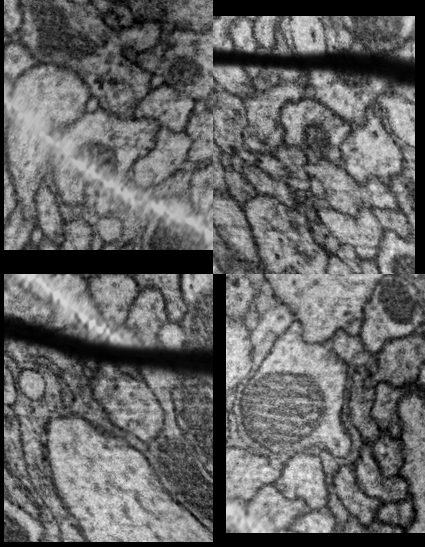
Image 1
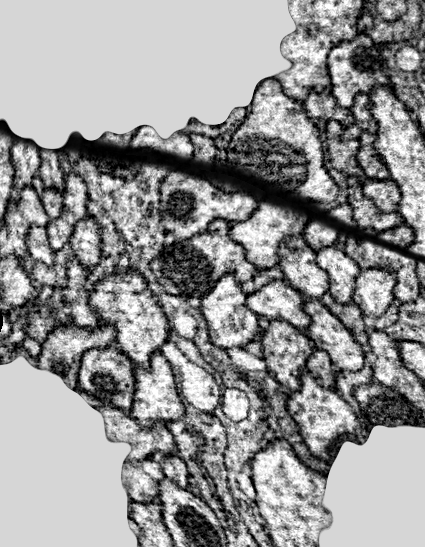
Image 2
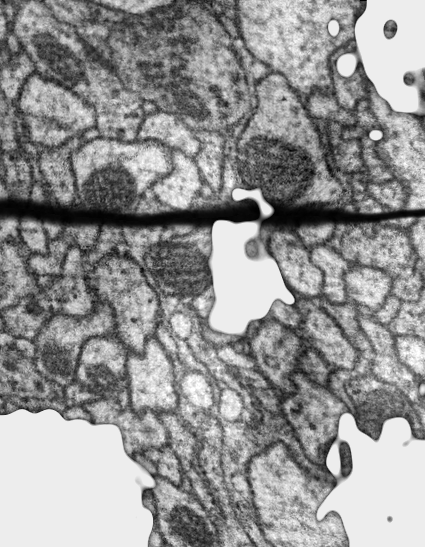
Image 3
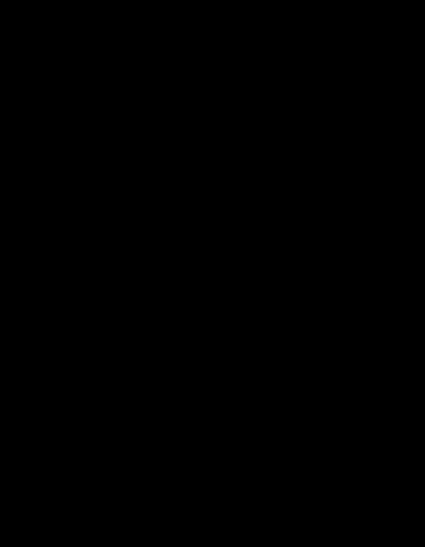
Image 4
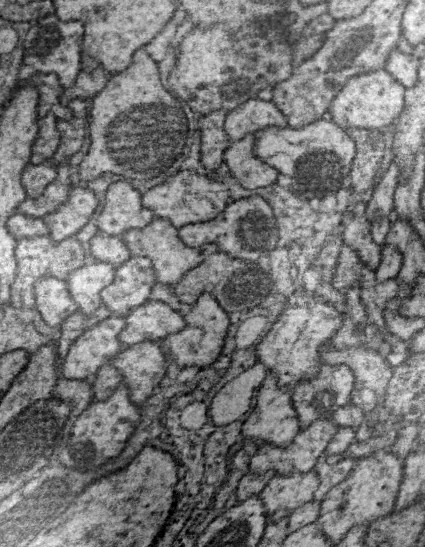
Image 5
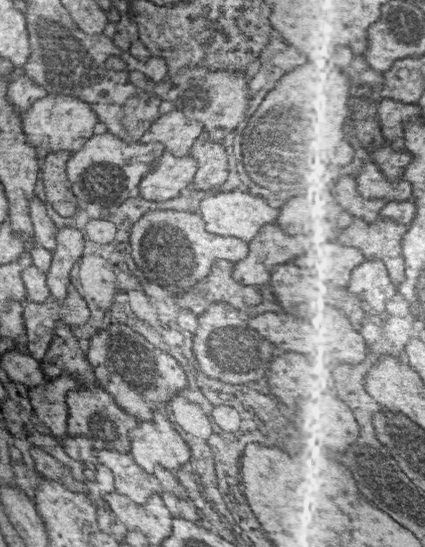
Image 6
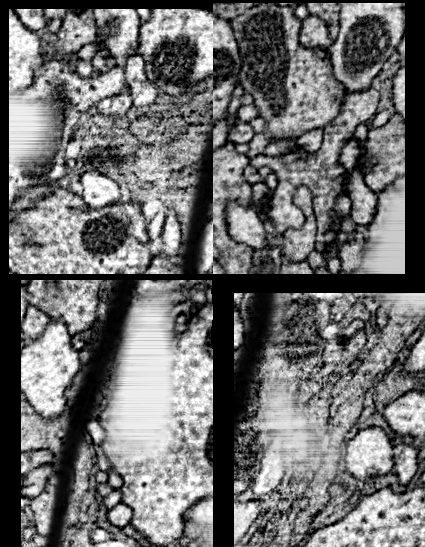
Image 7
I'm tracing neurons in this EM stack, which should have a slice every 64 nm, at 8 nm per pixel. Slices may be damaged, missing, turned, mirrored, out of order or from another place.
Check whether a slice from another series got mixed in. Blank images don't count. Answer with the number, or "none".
7

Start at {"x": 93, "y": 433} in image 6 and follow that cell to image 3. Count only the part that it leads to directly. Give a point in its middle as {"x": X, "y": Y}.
{"x": 102, "y": 363}

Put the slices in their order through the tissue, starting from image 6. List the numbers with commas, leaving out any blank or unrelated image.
6, 1, 5, 2, 3

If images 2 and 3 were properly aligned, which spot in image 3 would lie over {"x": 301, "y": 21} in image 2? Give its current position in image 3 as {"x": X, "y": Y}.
{"x": 308, "y": 16}

